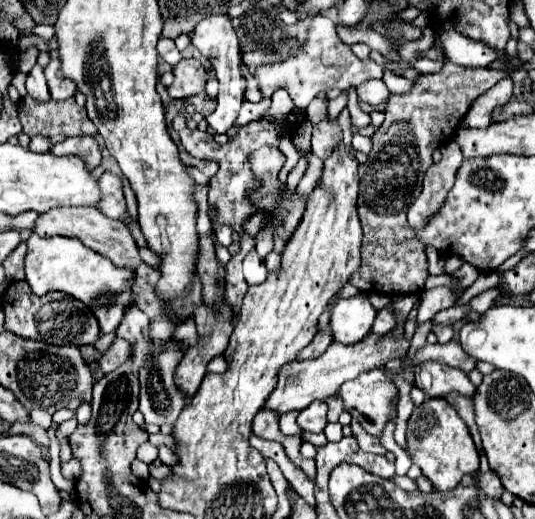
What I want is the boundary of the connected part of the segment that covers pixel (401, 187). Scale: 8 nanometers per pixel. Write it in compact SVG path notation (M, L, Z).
M444 63L438 73L420 75L412 89L404 95L390 95L384 111L384 123L372 137L372 149L368 153L368 161L360 165L360 197L358 197L358 217L364 231L364 243L362 243L362 267L356 271L350 279L354 287L358 287L362 293L386 293L386 295L416 295L424 289L424 283L428 279L428 261L426 261L426 245L422 241L416 241L416 233L406 221L406 213L414 199L422 191L422 179L426 169L434 163L432 153L450 143L454 133L460 129L458 123L462 123L466 111L470 109L470 103L478 99L482 93L492 89L498 81L511 78L512 74L506 70L496 70L489 67L462 67L456 63Z

